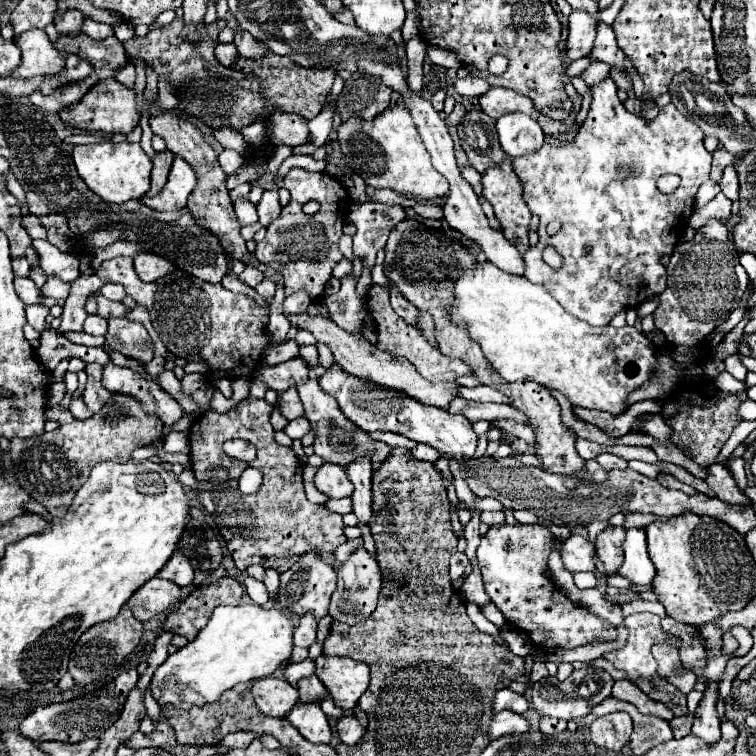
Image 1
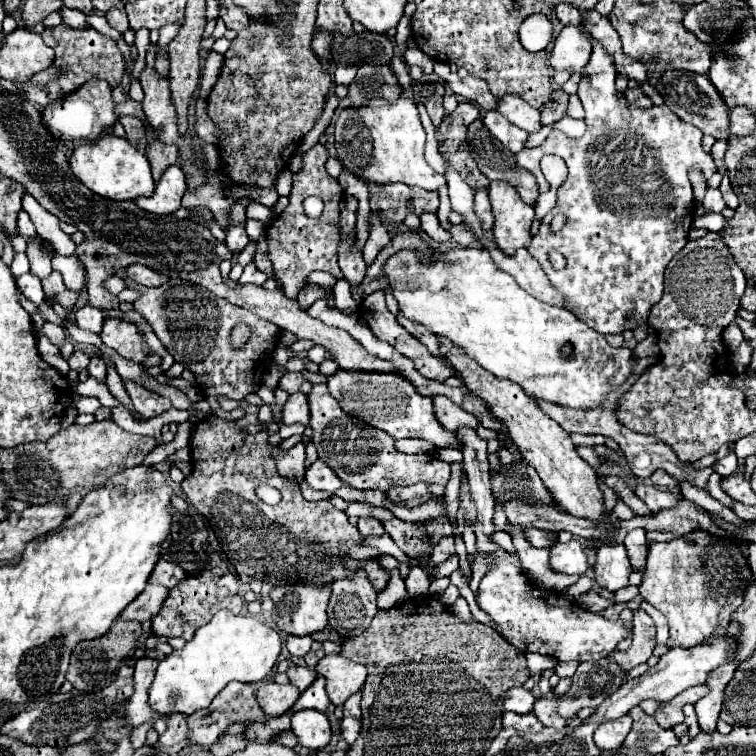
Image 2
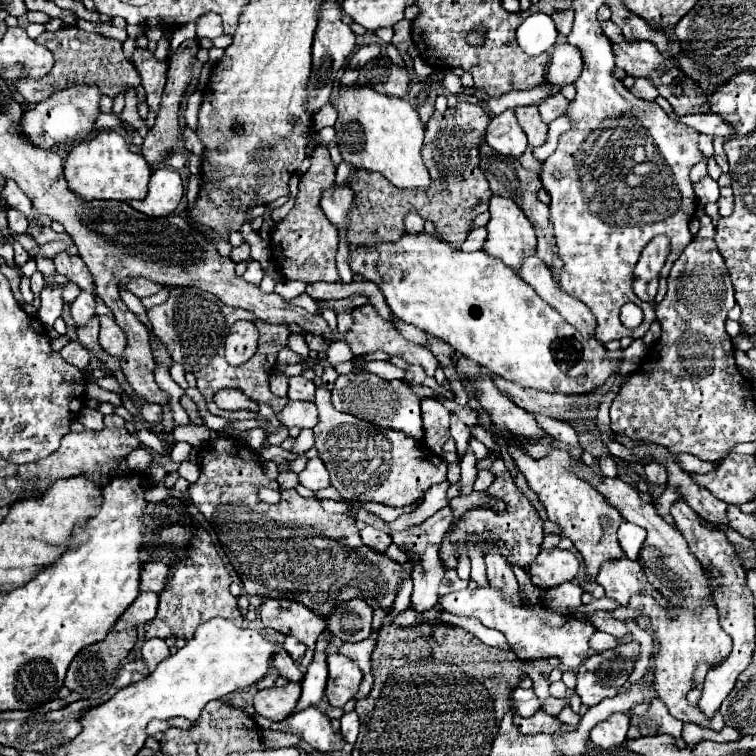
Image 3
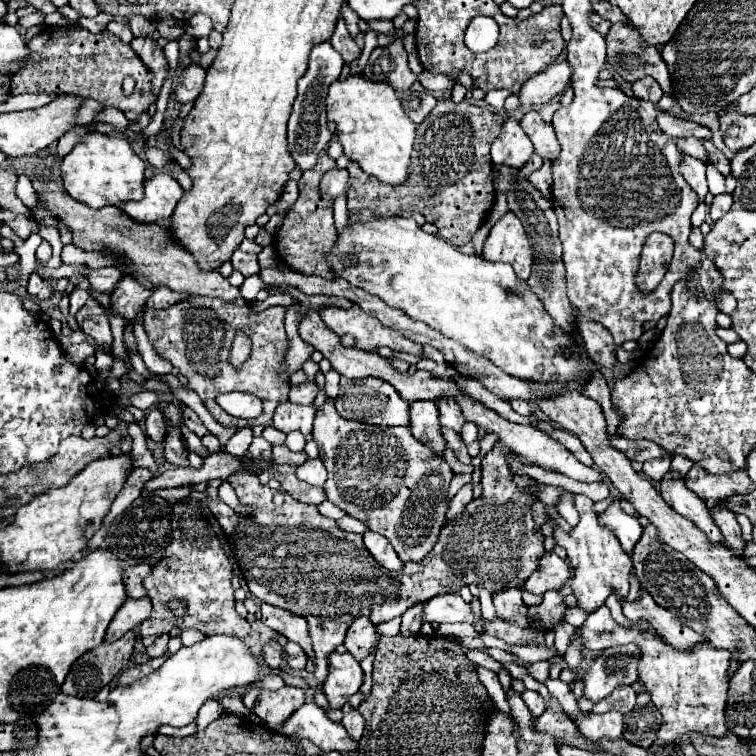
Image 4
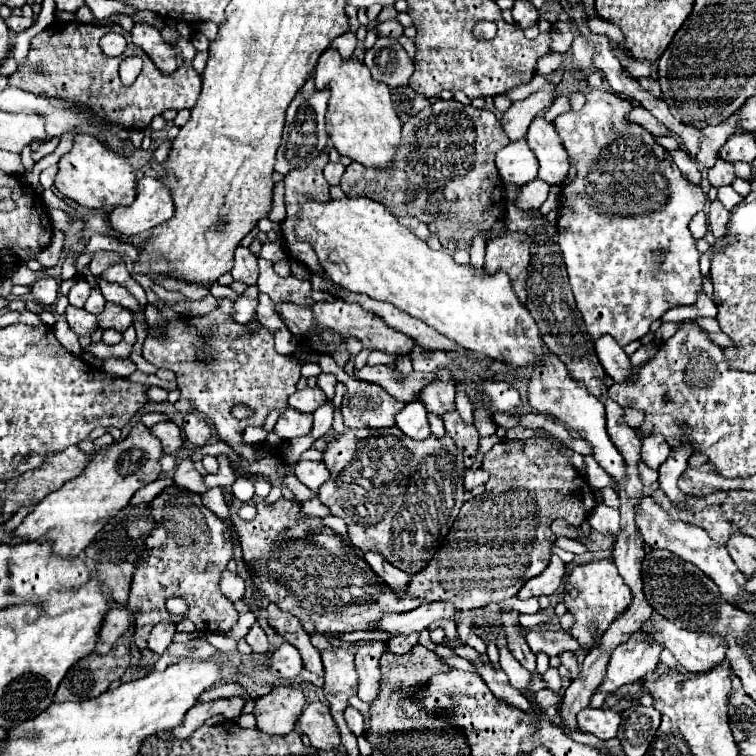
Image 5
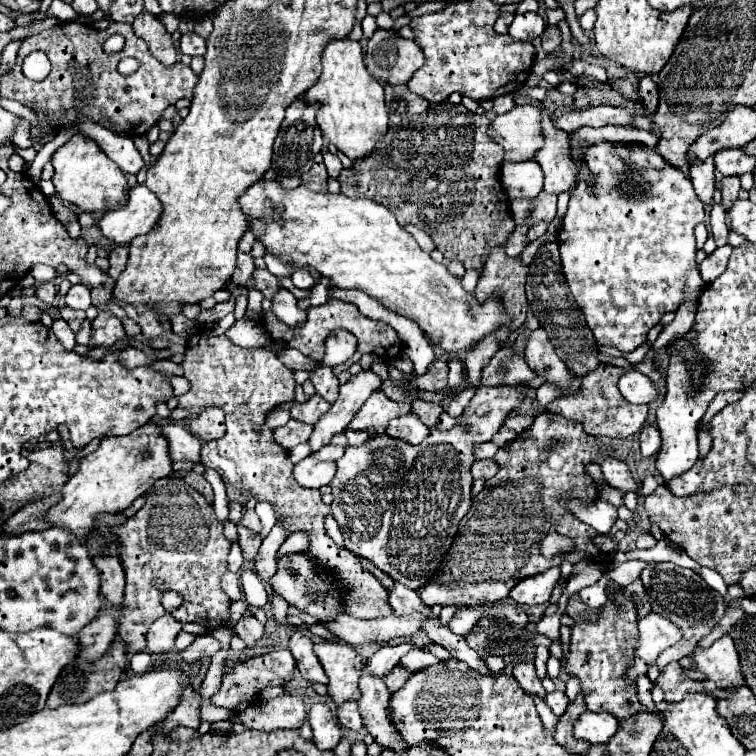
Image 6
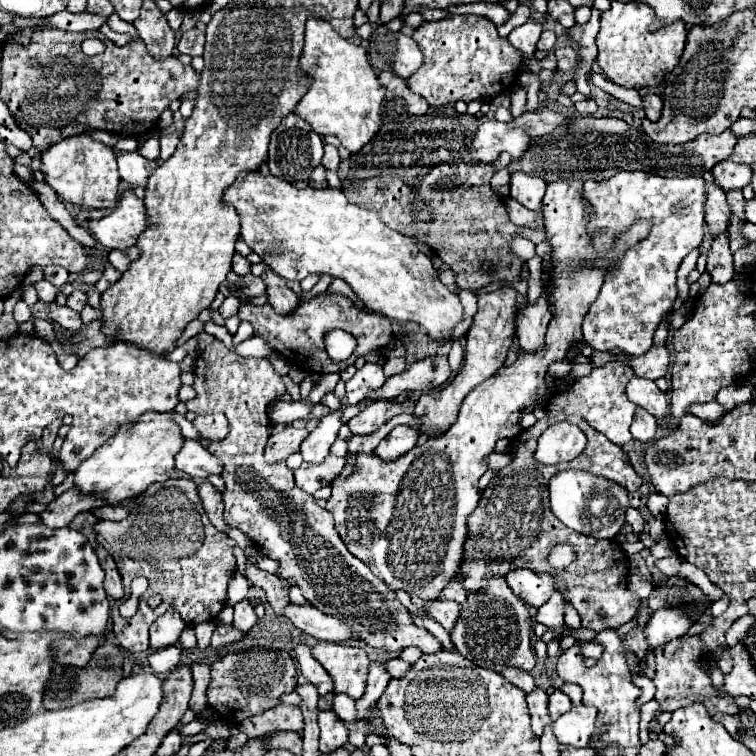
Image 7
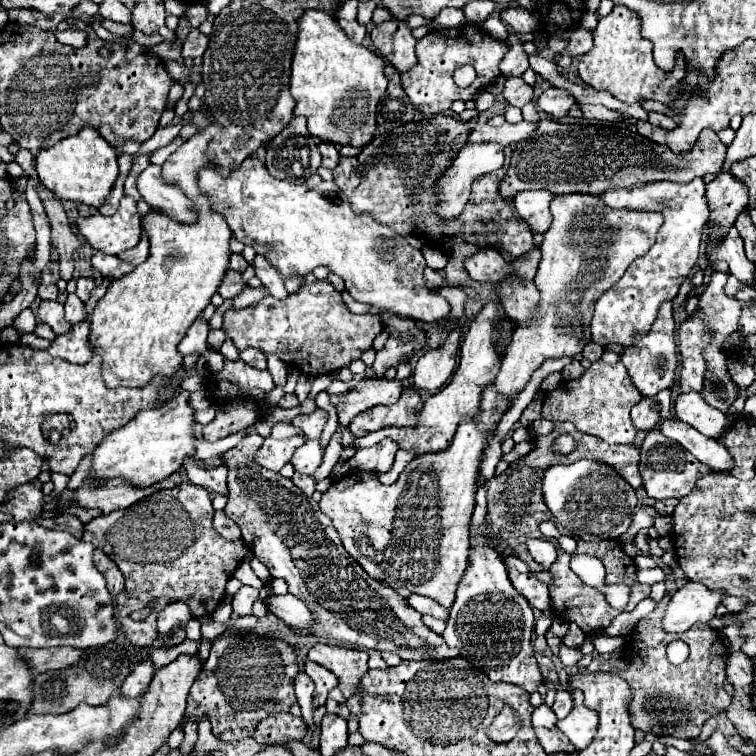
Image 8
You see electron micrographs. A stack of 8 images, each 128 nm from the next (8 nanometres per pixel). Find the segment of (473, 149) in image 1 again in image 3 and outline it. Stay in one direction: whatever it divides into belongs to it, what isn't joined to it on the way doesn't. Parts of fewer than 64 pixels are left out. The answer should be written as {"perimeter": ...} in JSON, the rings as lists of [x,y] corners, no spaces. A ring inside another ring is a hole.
{"perimeter":[[[486,142],[480,146],[480,168],[484,170],[486,174],[486,180],[490,182],[490,188],[494,194],[498,196],[506,196],[506,198],[512,198],[518,208],[526,214],[526,218],[530,220],[530,224],[534,226],[536,230],[536,236],[538,236],[538,248],[536,248],[536,256],[540,260],[544,260],[544,264],[552,270],[552,278],[554,282],[558,282],[558,272],[562,268],[562,260],[558,258],[558,250],[556,250],[556,244],[554,244],[554,230],[552,230],[552,224],[550,224],[550,214],[548,214],[548,206],[542,204],[538,200],[538,190],[542,186],[540,182],[540,176],[536,172],[528,172],[522,168],[522,164],[516,160],[516,158],[510,158],[510,156],[500,156],[496,154]]]}

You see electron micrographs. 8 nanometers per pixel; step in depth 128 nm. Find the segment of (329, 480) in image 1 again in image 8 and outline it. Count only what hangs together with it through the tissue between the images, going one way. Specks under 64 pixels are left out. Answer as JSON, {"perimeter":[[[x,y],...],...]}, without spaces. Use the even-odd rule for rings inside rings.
{"perimeter":[[[294,474],[292,476],[292,482],[306,494],[306,496],[312,496],[314,494],[314,490],[316,490],[316,480],[314,478],[310,478],[310,476],[306,476],[306,474]]]}

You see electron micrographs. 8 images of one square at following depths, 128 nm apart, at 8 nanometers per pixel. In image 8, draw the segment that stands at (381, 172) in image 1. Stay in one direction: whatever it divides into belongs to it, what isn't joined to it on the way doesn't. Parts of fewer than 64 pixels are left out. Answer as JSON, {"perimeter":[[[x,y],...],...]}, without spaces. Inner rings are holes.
{"perimeter":[[[306,10],[298,18],[298,42],[292,56],[290,94],[296,100],[294,116],[306,116],[308,132],[324,142],[364,146],[374,138],[376,106],[384,96],[388,80],[384,76],[384,60],[368,48],[352,42],[338,22],[322,10]]]}

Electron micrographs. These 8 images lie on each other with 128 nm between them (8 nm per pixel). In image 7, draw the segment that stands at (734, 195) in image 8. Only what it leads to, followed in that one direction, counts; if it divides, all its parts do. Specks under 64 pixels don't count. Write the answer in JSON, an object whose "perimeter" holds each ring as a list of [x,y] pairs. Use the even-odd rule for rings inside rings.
{"perimeter":[[[724,160],[722,164],[716,164],[712,168],[714,184],[718,184],[724,192],[730,190],[742,190],[750,184],[752,172],[746,164],[734,164],[732,160]]]}

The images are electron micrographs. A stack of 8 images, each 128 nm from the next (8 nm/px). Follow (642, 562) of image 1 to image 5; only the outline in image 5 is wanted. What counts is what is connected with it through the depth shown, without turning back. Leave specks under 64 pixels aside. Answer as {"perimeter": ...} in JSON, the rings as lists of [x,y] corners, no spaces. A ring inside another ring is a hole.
{"perimeter":[[[598,504],[590,516],[588,516],[588,522],[590,526],[596,530],[596,532],[602,532],[602,534],[620,534],[620,512],[606,506],[606,504]]]}

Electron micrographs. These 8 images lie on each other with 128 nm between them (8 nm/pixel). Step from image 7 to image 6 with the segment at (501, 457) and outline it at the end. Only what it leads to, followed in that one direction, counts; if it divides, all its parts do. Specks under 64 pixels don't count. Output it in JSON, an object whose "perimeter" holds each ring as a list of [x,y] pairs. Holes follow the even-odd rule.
{"perimeter":[[[484,458],[484,460],[476,460],[476,464],[472,466],[472,476],[474,478],[492,478],[498,472],[498,464],[494,458]]]}

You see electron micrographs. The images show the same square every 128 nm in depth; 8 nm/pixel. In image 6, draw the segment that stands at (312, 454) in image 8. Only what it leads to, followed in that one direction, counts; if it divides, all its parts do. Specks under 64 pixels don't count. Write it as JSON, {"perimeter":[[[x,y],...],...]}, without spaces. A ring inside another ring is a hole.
{"perimeter":[[[362,370],[360,374],[352,376],[344,386],[340,386],[340,396],[332,404],[332,408],[314,424],[314,432],[308,440],[312,452],[324,448],[334,434],[346,430],[348,422],[354,418],[354,412],[364,404],[364,400],[382,388],[382,380],[374,376],[372,370]]]}

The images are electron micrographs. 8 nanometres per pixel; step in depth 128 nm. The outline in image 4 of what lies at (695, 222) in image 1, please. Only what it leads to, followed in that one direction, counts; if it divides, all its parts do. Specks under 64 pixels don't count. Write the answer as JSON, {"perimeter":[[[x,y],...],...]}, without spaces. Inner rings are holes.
{"perimeter":[[[684,156],[682,158],[682,168],[680,168],[682,176],[688,180],[688,184],[692,186],[692,190],[698,194],[700,202],[704,200],[704,196],[708,194],[708,184],[706,184],[706,164],[698,158],[692,156]]]}

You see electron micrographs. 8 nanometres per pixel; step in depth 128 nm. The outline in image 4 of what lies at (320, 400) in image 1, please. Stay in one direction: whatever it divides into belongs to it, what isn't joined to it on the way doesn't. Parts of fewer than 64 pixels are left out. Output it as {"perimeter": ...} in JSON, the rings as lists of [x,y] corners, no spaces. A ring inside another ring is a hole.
{"perimeter":[[[332,400],[316,414],[312,436],[320,448],[320,460],[328,470],[328,480],[322,486],[326,498],[356,520],[406,520],[406,530],[398,524],[390,524],[384,536],[402,562],[422,560],[430,548],[434,548],[446,522],[450,506],[448,486],[454,478],[448,462],[428,444],[414,440],[406,426],[382,428],[344,420]],[[426,480],[432,480],[434,488],[420,488]],[[434,480],[438,480],[438,488]],[[414,488],[418,488],[418,498],[412,498]]]}

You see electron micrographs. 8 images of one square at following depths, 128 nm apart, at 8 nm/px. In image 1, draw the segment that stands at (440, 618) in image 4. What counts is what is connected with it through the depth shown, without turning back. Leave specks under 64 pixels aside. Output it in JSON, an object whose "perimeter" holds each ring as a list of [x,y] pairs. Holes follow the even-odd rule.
{"perimeter":[[[538,524],[492,526],[490,532],[482,536],[482,544],[478,548],[484,590],[490,602],[502,612],[508,624],[530,634],[528,640],[534,648],[574,650],[586,644],[616,640],[616,626],[594,616],[586,608],[578,608],[546,576],[546,564],[552,552],[552,542],[552,532]]]}

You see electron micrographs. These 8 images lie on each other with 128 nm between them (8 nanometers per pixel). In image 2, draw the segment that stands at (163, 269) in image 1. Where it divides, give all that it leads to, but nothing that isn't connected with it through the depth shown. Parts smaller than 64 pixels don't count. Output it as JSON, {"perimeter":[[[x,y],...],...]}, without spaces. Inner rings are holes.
{"perimeter":[[[142,264],[130,266],[130,268],[128,268],[128,278],[134,280],[136,284],[140,284],[140,286],[146,286],[146,288],[158,288],[158,286],[162,286],[164,282],[168,282],[166,276],[154,272],[152,268],[146,268],[146,266],[142,266]]]}

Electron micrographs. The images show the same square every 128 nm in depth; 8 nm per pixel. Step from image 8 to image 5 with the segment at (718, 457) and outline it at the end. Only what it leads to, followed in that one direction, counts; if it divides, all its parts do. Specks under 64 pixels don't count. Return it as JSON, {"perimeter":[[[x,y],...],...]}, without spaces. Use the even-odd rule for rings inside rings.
{"perimeter":[[[602,336],[600,340],[596,340],[596,354],[606,374],[612,376],[614,382],[626,382],[634,374],[626,352],[618,346],[618,342],[612,340],[612,336]]]}

